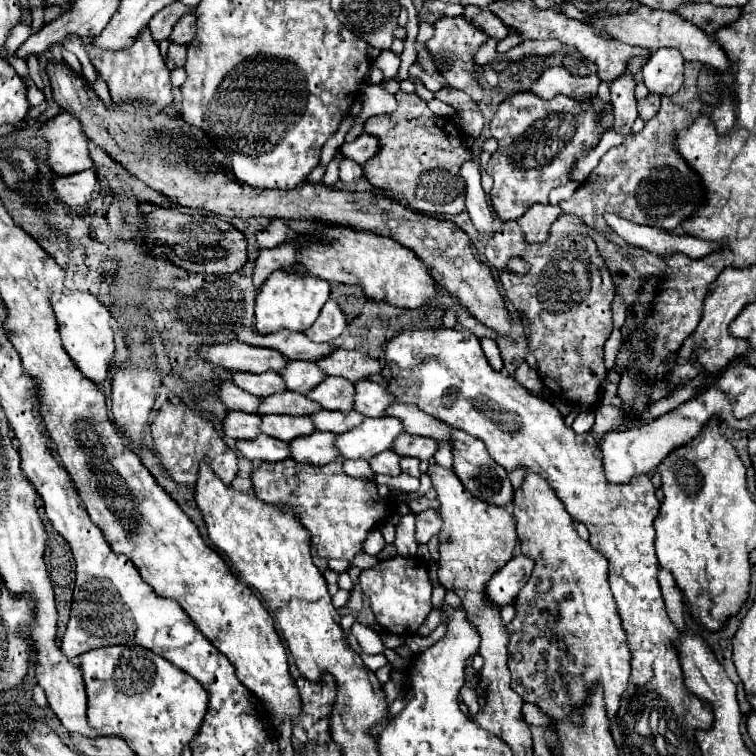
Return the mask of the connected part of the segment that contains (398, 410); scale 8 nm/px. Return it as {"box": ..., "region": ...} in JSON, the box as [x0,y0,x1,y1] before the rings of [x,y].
{"box":[390,402,454,442],"region":[[[394,402],[394,404],[390,404],[390,416],[400,418],[406,424],[408,434],[430,436],[438,442],[450,442],[452,440],[454,426],[450,426],[450,424],[446,424],[446,422],[434,418],[434,416],[428,416],[416,404]]]}

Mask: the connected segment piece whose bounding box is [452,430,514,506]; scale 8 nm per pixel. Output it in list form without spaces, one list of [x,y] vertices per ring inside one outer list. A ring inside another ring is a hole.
[[[458,430],[458,436],[454,436],[454,444],[452,444],[452,456],[454,456],[454,472],[472,496],[482,498],[484,502],[494,504],[494,506],[512,506],[514,490],[512,490],[510,480],[506,478],[506,470],[494,464],[482,440]]]

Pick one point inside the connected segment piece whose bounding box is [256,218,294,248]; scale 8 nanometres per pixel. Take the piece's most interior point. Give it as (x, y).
(278, 231)

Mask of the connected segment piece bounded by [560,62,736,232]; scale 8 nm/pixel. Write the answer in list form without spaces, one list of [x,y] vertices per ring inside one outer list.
[[[686,62],[684,68],[686,80],[680,92],[676,92],[674,96],[662,96],[660,112],[644,124],[644,130],[632,134],[630,140],[622,144],[622,148],[612,148],[610,152],[606,152],[606,156],[602,156],[598,168],[594,168],[594,172],[590,174],[590,180],[582,182],[570,200],[560,202],[562,212],[576,214],[584,224],[592,226],[598,232],[608,232],[602,218],[604,212],[614,212],[630,222],[650,224],[666,230],[680,228],[684,220],[696,214],[696,210],[706,200],[706,190],[698,172],[694,172],[676,150],[674,140],[678,132],[690,128],[698,116],[710,118],[718,134],[728,134],[736,122],[736,104],[730,104],[734,102],[734,98],[726,86],[718,90],[718,106],[712,108],[702,102],[696,78],[704,70],[704,66],[698,66],[696,62]]]

